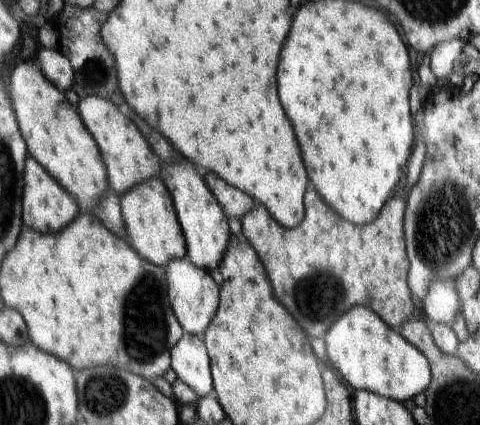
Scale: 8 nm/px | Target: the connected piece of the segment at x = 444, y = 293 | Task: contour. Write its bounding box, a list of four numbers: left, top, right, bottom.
[422,280,460,327]

